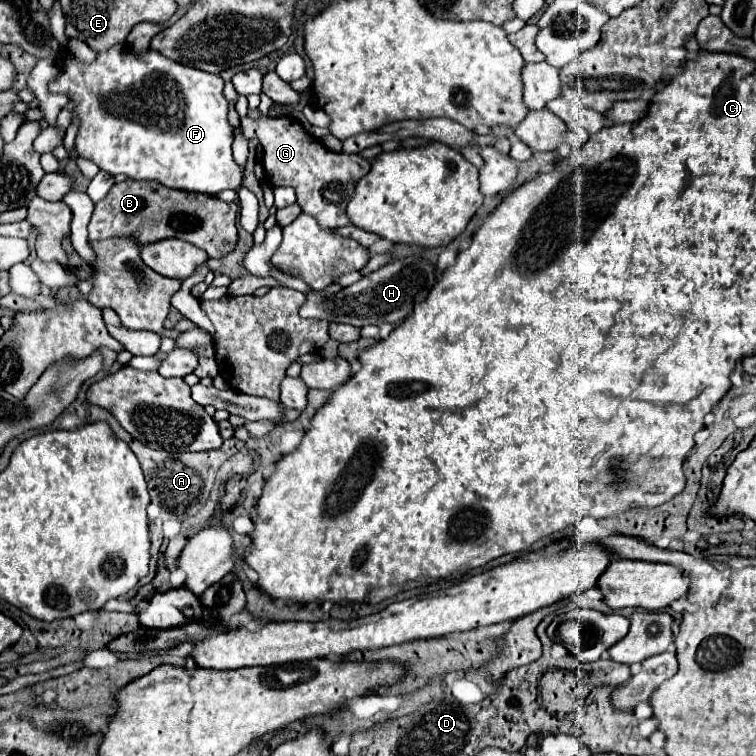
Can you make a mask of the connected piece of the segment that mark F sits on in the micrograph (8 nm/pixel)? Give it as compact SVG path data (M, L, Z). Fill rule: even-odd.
M121 43L121 45L115 45L111 47L109 51L103 51L97 55L97 59L93 63L81 63L79 59L75 57L65 57L63 59L63 71L61 75L49 85L49 89L53 93L67 93L73 103L75 103L75 109L73 113L77 113L79 121L81 121L81 127L79 127L79 133L77 133L77 139L75 139L75 147L79 151L81 157L85 159L91 159L95 165L99 165L99 169L111 173L111 175L119 175L123 173L125 177L129 179L137 179L137 181L157 181L165 187L171 187L171 189L181 189L181 191L197 191L197 193L207 193L207 195L217 195L225 189L237 189L241 187L241 179L243 179L243 169L235 163L233 159L233 153L231 153L231 143L233 143L233 127L229 125L227 121L227 99L223 95L223 79L219 75L213 75L213 73L205 73L205 71L199 71L199 69L193 69L193 67L187 67L187 65L181 65L177 61L171 61L167 57L163 57L161 53L155 53L155 51L145 51L145 53L129 53L129 49Z

